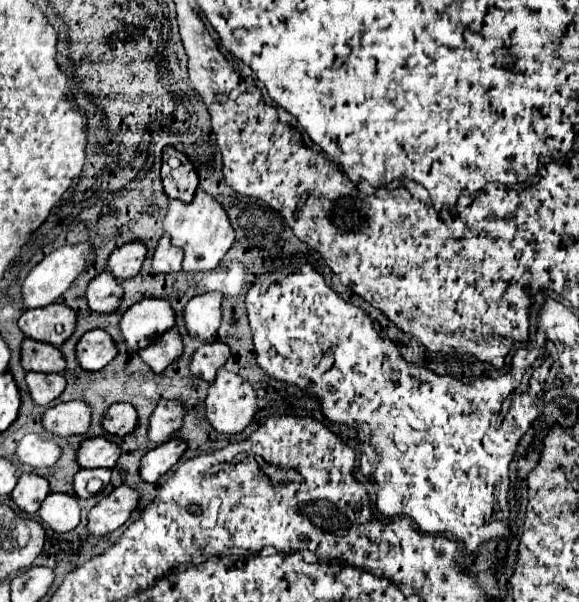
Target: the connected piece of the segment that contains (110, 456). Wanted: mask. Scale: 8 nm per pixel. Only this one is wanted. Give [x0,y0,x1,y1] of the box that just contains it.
[75,437,117,469]

